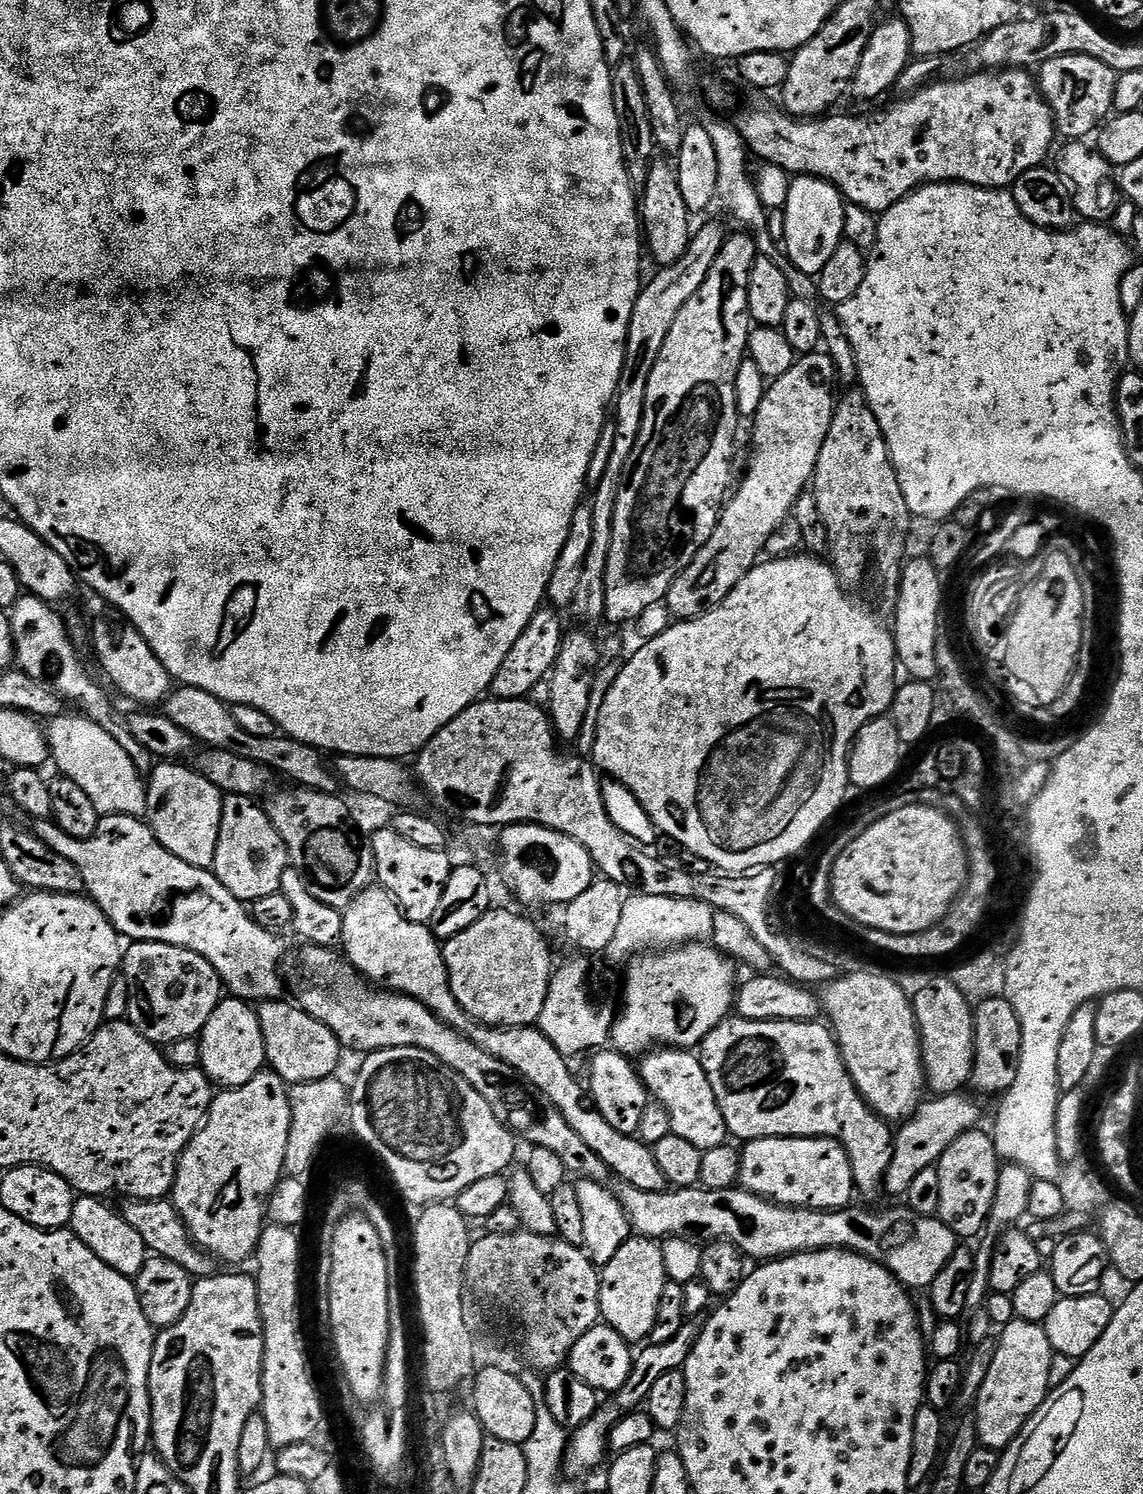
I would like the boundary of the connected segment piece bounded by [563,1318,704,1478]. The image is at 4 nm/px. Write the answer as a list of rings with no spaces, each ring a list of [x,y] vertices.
[[[685,1319],[682,1330],[678,1330],[678,1334],[674,1334],[674,1338],[670,1338],[670,1342],[649,1343],[644,1346],[648,1348],[641,1347],[635,1353],[630,1378],[626,1378],[626,1386],[622,1386],[614,1394],[617,1409],[608,1408],[608,1406],[600,1407],[594,1414],[594,1418],[590,1418],[590,1422],[586,1422],[581,1428],[577,1428],[571,1433],[563,1460],[563,1471],[569,1477],[584,1478],[601,1467],[599,1464],[603,1462],[604,1455],[609,1455],[610,1452],[608,1436],[612,1433],[612,1428],[620,1421],[621,1415],[625,1412],[643,1409],[650,1398],[650,1389],[654,1387],[654,1382],[658,1382],[658,1378],[662,1378],[662,1374],[670,1374],[670,1370],[683,1369],[686,1358],[690,1358],[690,1350],[694,1350],[703,1329],[703,1319]]]

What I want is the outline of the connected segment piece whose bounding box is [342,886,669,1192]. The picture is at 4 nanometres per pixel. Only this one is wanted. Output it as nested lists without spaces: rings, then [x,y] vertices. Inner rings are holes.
[[[370,886],[358,894],[358,898],[343,909],[343,913],[342,952],[365,980],[422,1002],[422,1006],[429,1008],[439,1020],[482,1046],[486,1054],[494,1054],[494,1058],[514,1066],[521,1081],[529,1080],[535,1091],[554,1102],[562,1118],[570,1122],[570,1130],[574,1130],[574,1134],[578,1134],[578,1138],[582,1138],[582,1142],[586,1142],[586,1146],[598,1154],[598,1158],[602,1158],[609,1173],[617,1176],[617,1181],[647,1192],[663,1192],[669,1187],[666,1174],[662,1174],[651,1147],[636,1136],[618,1134],[618,1130],[614,1130],[614,1126],[602,1118],[586,1095],[585,1085],[581,1081],[579,1084],[575,1074],[568,1069],[569,1061],[556,1049],[554,1042],[540,1032],[539,1027],[492,1028],[488,1024],[476,1023],[473,1016],[462,1010],[450,986],[441,941],[437,940],[429,925],[407,920],[394,897],[379,886]]]

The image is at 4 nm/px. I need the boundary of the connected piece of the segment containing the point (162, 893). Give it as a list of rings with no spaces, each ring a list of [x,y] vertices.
[[[104,816],[98,830],[90,838],[70,838],[66,830],[56,825],[56,821],[37,820],[34,824],[36,836],[54,854],[62,854],[62,858],[70,858],[74,866],[78,866],[78,874],[82,874],[84,892],[106,914],[121,937],[132,942],[149,940],[159,944],[169,944],[197,952],[220,976],[221,985],[228,988],[233,997],[245,1002],[263,1002],[279,1000],[285,995],[284,980],[280,977],[280,963],[284,960],[284,944],[275,932],[267,932],[258,922],[252,920],[251,911],[245,901],[240,900],[216,877],[215,871],[190,866],[190,862],[182,862],[152,833],[152,828],[138,816]]]

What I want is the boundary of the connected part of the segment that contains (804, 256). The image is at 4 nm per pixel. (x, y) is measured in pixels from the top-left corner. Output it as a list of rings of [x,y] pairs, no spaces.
[[[800,174],[789,183],[788,197],[783,206],[786,226],[784,227],[784,239],[782,247],[788,251],[787,263],[797,268],[804,276],[819,277],[822,266],[830,262],[834,250],[838,250],[840,241],[844,239],[844,206],[845,198],[832,183],[828,180],[820,180],[817,176]]]

